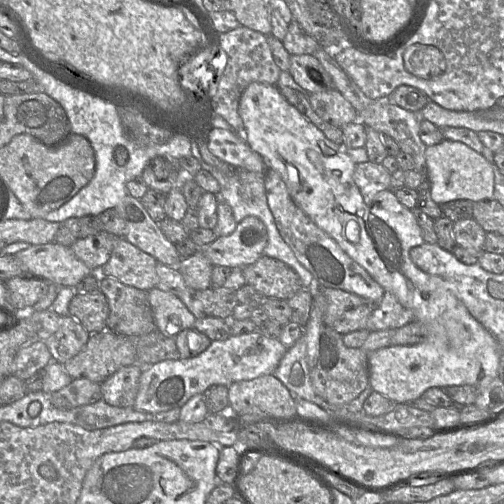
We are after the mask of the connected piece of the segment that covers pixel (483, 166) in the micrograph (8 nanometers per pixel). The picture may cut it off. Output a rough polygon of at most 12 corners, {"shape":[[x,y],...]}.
{"shape":[[462,142],[425,150],[432,200],[493,199],[492,164]]}

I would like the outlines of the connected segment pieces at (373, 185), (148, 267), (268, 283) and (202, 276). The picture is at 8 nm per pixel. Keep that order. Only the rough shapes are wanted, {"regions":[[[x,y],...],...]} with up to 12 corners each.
{"regions":[[[370,161],[355,165],[353,180],[366,203],[389,190],[391,173]],[[118,238],[99,272],[149,291],[157,285],[151,255]],[[262,255],[242,268],[245,284],[288,300],[303,289],[288,264]],[[198,250],[177,264],[193,291],[212,286],[214,265]]]}

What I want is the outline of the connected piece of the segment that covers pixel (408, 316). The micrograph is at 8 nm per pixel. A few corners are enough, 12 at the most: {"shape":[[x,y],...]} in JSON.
{"shape":[[385,292],[371,313],[370,332],[398,329],[413,312]]}

